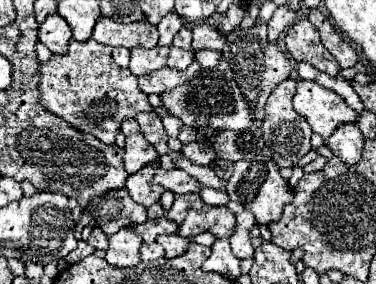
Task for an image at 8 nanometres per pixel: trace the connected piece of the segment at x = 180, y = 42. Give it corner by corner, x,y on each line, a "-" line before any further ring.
182,28
182,30
180,30
176,36
174,36
174,42
172,42
172,46
190,50
190,48
192,48
192,32
190,32
190,28

